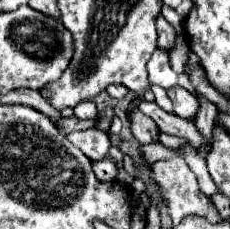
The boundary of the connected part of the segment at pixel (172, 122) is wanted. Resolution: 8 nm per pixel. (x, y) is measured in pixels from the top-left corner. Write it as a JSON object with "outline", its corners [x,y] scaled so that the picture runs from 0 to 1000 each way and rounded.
{"outline":[[[617,441],[600,459],[600,476],[635,502],[652,502],[670,528],[687,528],[687,555],[704,581],[730,581],[730,590],[765,590],[765,598],[800,598],[817,607],[817,624],[835,642],[852,633],[878,633],[878,598],[870,581],[852,581],[852,555],[843,537],[826,537],[817,520],[791,520],[774,502],[748,502],[748,493],[722,493],[713,476],[696,476],[678,450],[643,450],[643,441]]]}

